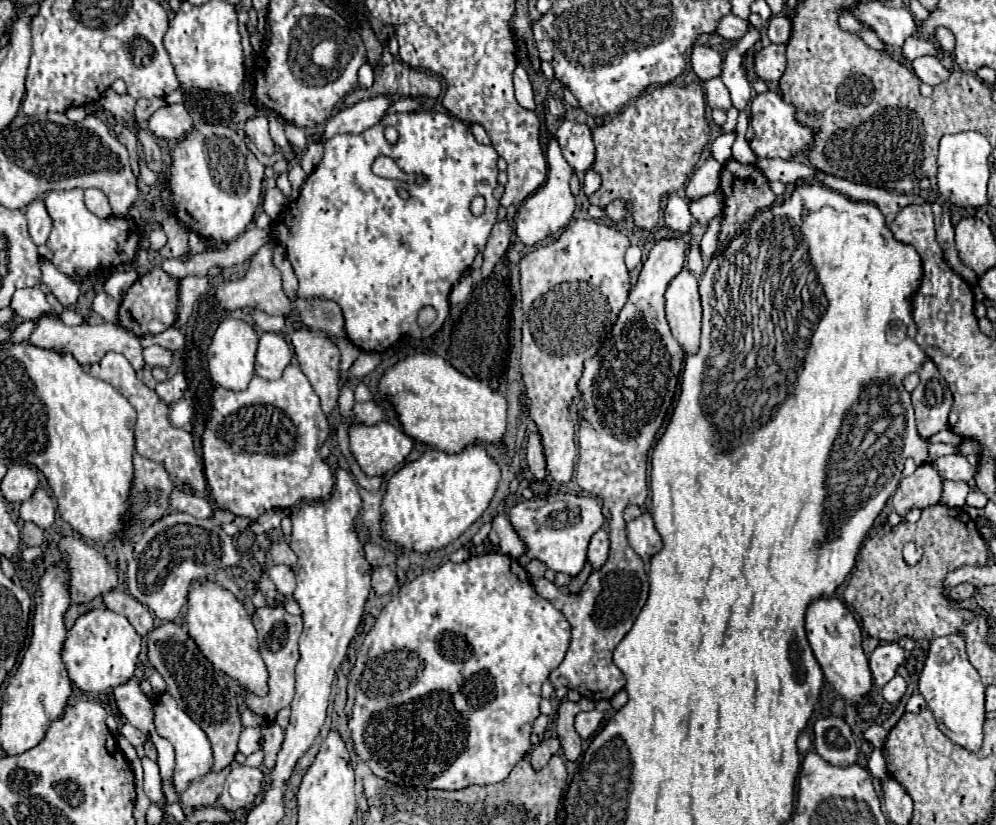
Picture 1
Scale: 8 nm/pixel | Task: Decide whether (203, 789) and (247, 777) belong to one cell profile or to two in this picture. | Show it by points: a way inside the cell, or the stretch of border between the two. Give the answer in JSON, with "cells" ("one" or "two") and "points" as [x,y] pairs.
{"cells":"two","points":[[219,803],[219,797],[222,794],[222,790],[224,790],[226,778],[228,778],[234,768],[240,765]]}

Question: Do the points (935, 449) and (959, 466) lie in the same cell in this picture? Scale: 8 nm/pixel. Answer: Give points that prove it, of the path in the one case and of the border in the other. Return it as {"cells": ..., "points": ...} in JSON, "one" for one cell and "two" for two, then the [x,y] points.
{"cells":"two","points":[[933,461],[936,461],[938,458],[940,458],[940,456],[957,453]]}

